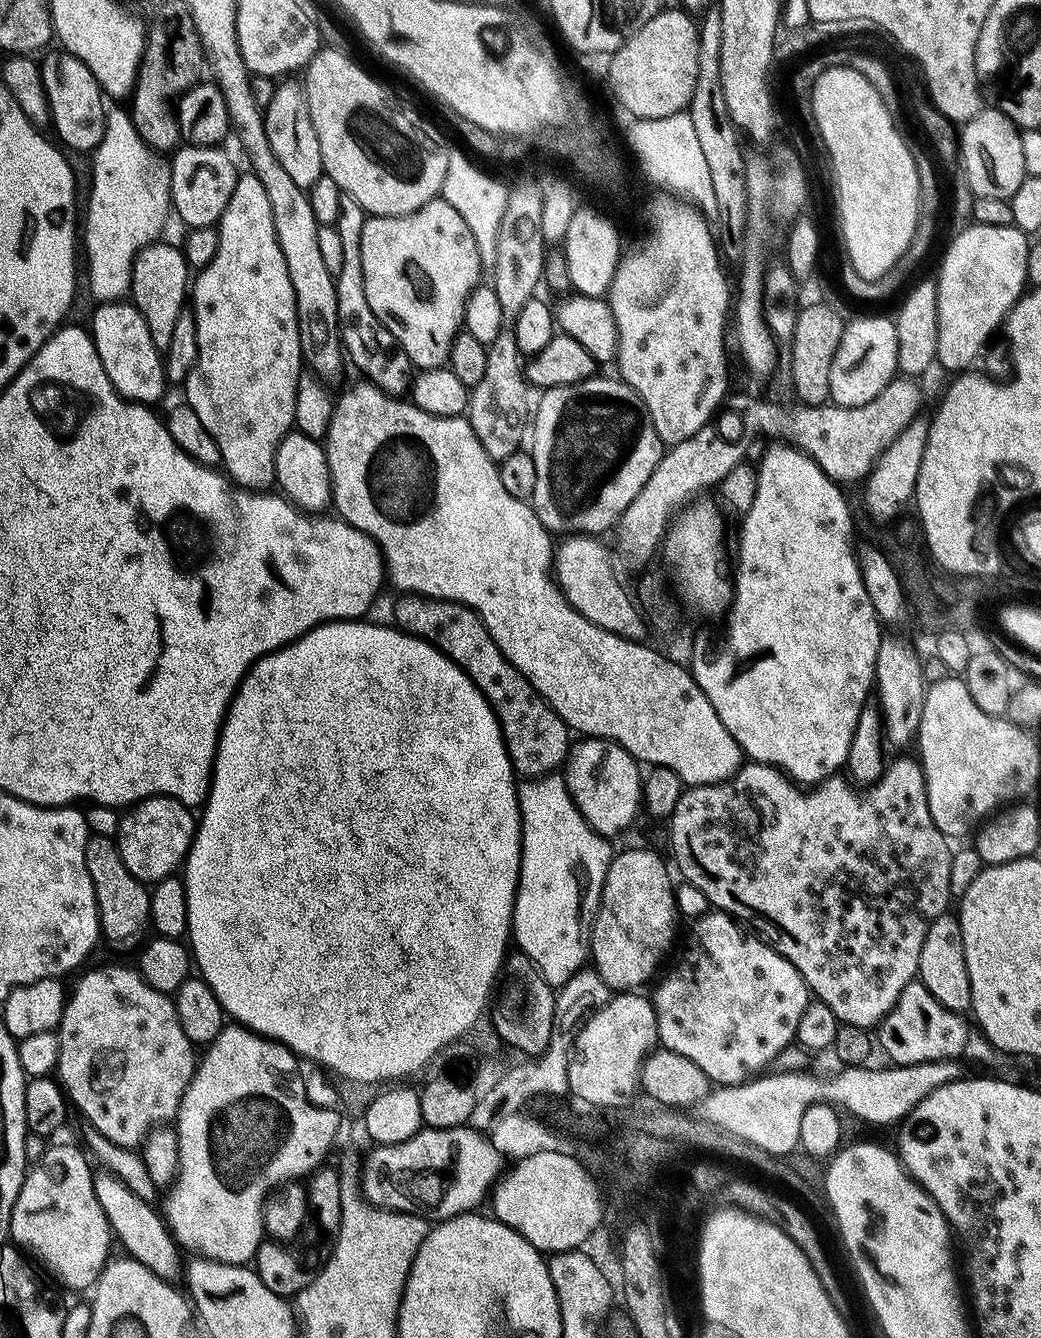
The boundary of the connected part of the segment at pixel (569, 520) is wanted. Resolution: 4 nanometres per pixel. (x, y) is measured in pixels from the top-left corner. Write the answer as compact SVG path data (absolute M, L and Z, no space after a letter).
M603 374L592 376L589 380L584 380L580 384L563 384L557 388L545 388L539 393L540 401L535 401L534 415L530 420L530 451L534 458L534 490L530 497L530 503L534 514L538 514L538 522L542 522L544 529L550 534L602 534L613 527L622 515L623 511L637 498L638 492L642 490L646 482L649 481L655 467L663 458L666 446L658 438L658 430L654 430L652 420L645 411L644 403L640 400L640 395L624 383L619 378L607 380Z

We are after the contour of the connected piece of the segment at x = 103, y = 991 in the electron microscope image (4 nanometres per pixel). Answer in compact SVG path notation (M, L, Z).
M104 964L101 968L92 968L76 984L76 989L71 989L64 1005L64 1013L60 1019L58 1029L60 1037L60 1049L58 1050L58 1062L56 1063L55 1075L58 1083L64 1089L71 1107L76 1108L88 1119L88 1128L93 1132L102 1134L110 1142L114 1142L123 1148L139 1149L153 1128L159 1128L175 1121L176 1111L180 1108L182 1098L186 1094L186 1088L190 1086L192 1075L196 1072L198 1063L198 1048L190 1038L186 1038L186 1030L182 1030L182 1022L178 1022L178 1010L175 999L169 993L154 990L140 977L135 967L127 968L124 964Z

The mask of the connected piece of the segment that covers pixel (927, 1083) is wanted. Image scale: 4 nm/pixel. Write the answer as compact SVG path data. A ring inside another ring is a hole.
M953 1058L951 1060L935 1060L925 1064L887 1066L888 1068L880 1069L872 1069L871 1066L846 1066L833 1075L815 1075L808 1070L802 1072L776 1070L773 1071L773 1076L761 1074L749 1081L744 1081L742 1084L715 1087L706 1099L700 1101L698 1116L699 1119L718 1126L721 1132L732 1133L774 1156L784 1158L788 1156L787 1152L797 1151L800 1143L799 1131L802 1127L802 1116L806 1114L808 1107L825 1103L840 1110L845 1108L850 1115L857 1116L858 1119L865 1120L868 1124L892 1124L892 1126L896 1126L905 1116L911 1114L914 1106L918 1106L922 1102L922 1098L926 1098L934 1090L938 1090L950 1082L961 1079L960 1063L959 1059Z

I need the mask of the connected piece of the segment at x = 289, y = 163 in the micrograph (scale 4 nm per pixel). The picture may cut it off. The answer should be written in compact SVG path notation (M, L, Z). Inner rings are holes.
M284 78L275 85L273 98L263 109L266 136L270 138L270 146L274 150L274 158L282 162L286 174L298 182L305 190L311 188L318 178L324 175L322 162L322 146L318 146L316 124L312 120L312 101L308 99L308 90L296 78Z

